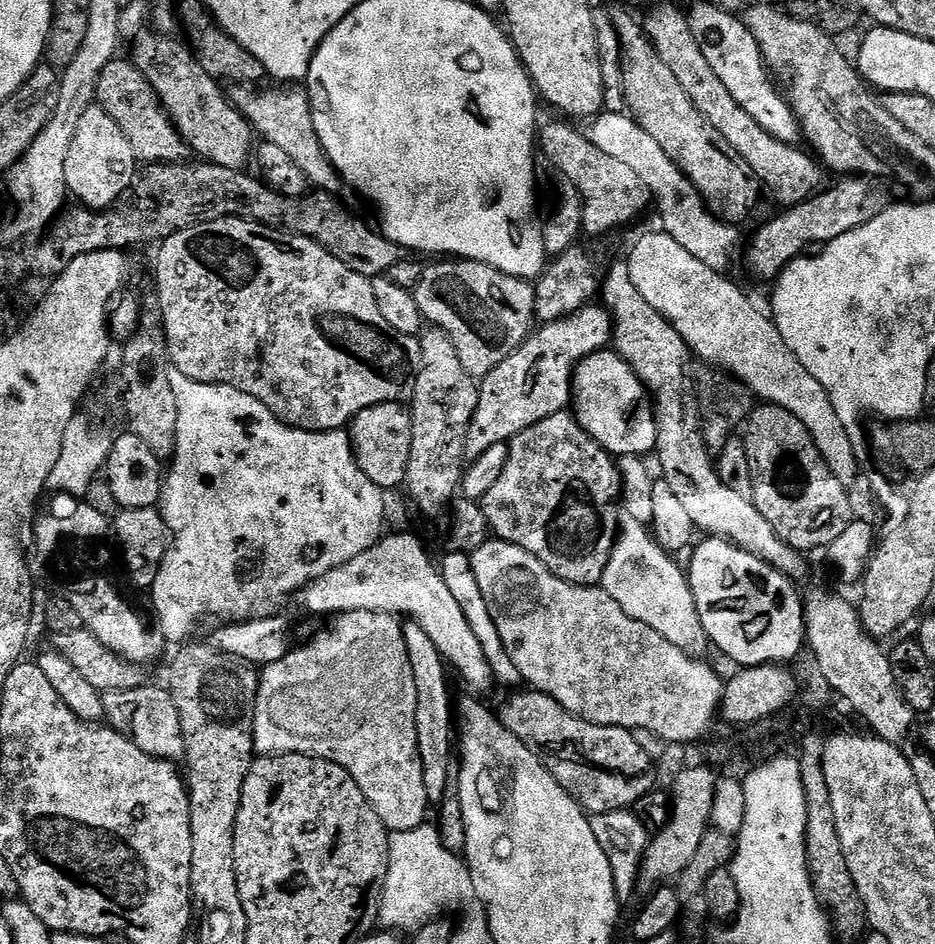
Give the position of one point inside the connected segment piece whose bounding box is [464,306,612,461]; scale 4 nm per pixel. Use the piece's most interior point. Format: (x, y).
(535, 382)

